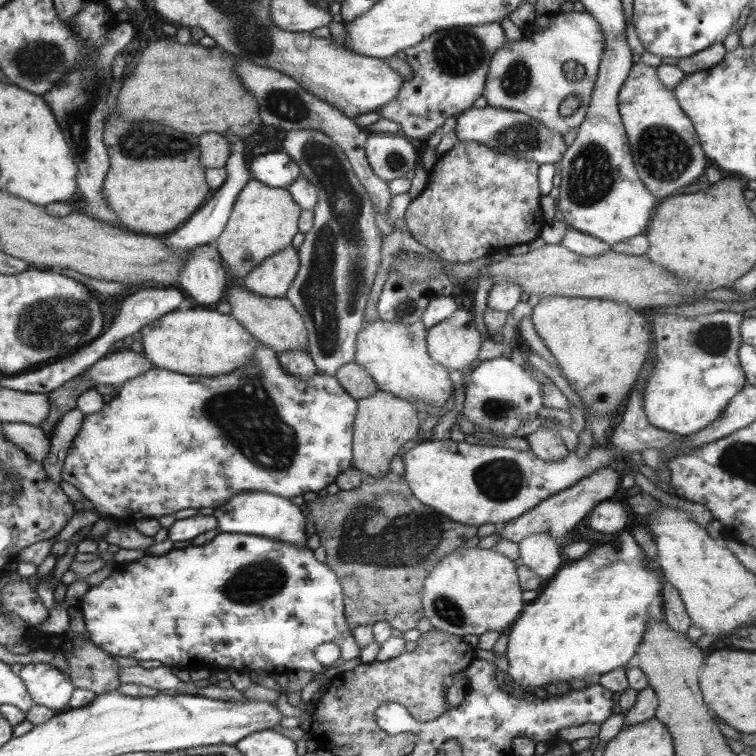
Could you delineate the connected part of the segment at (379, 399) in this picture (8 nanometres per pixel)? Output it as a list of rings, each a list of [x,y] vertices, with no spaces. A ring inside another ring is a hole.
[[[378,391],[369,398],[358,401],[358,415],[355,417],[355,460],[356,469],[365,476],[374,478],[382,478],[388,475],[390,470],[390,462],[396,454],[402,453],[402,446],[410,440],[418,437],[418,428],[420,426],[420,418],[416,407],[406,400],[402,400],[399,396],[394,396],[391,392]]]

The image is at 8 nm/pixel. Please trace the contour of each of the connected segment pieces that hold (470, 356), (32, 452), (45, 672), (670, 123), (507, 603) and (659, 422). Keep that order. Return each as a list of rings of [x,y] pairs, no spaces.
[[[456,309],[446,320],[439,322],[427,331],[427,352],[448,370],[462,371],[466,366],[470,366],[480,354],[480,344],[484,338],[478,332],[474,318],[468,310]]]
[[[3,422],[3,435],[21,448],[32,460],[43,463],[50,456],[51,439],[39,426]]]
[[[24,664],[19,675],[35,704],[59,711],[68,706],[74,692],[74,681],[67,672],[58,670],[51,664]]]
[[[640,60],[631,68],[627,80],[619,90],[619,113],[627,131],[627,141],[630,142],[631,152],[636,154],[634,156],[636,164],[640,164],[639,176],[642,176],[643,183],[648,185],[653,194],[660,198],[678,194],[682,186],[696,182],[704,174],[708,162],[704,156],[704,149],[700,146],[700,140],[696,136],[698,133],[695,131],[694,122],[683,111],[675,92],[659,79],[657,67]]]
[[[460,547],[427,576],[423,588],[423,618],[428,619],[433,628],[461,638],[466,634],[500,633],[519,619],[525,607],[518,577],[516,564],[495,549]]]
[[[647,308],[646,315],[652,319],[652,332],[656,332],[654,364],[652,373],[643,383],[642,410],[652,426],[666,432],[682,436],[704,430],[710,423],[719,419],[743,387],[747,385],[746,370],[739,362],[739,348],[742,346],[743,313],[718,311],[701,313],[692,319],[684,316],[656,313],[654,308]]]

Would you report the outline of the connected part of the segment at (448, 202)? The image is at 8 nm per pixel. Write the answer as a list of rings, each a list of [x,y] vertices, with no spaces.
[[[456,142],[452,149],[439,156],[429,171],[426,189],[408,205],[404,220],[407,231],[428,250],[448,262],[470,262],[490,256],[506,245],[528,244],[538,238],[546,219],[540,212],[538,163],[522,157],[502,153],[478,142]]]

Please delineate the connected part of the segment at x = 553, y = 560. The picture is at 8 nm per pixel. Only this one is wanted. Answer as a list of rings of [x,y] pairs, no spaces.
[[[545,532],[527,536],[518,546],[520,562],[544,580],[552,579],[565,560],[556,539],[550,538]]]

